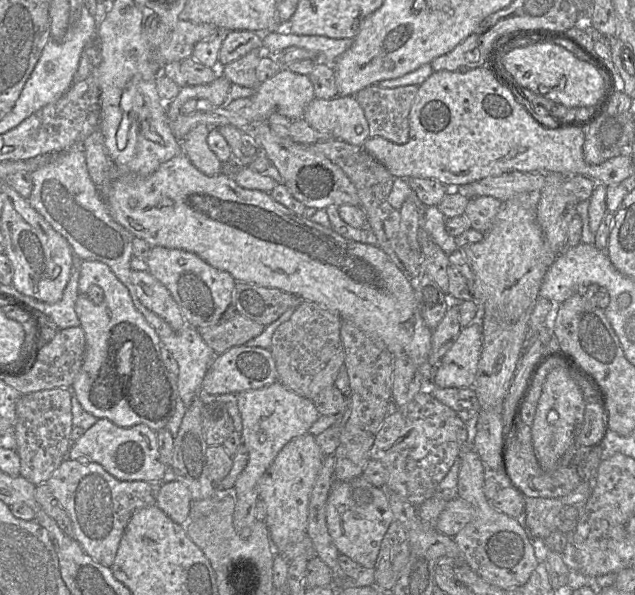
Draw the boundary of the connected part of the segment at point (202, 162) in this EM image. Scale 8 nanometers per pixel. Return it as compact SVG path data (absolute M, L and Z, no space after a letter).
M205 124L193 127L182 142L182 149L190 162L203 174L214 176L221 173L222 162L207 144L210 128Z

